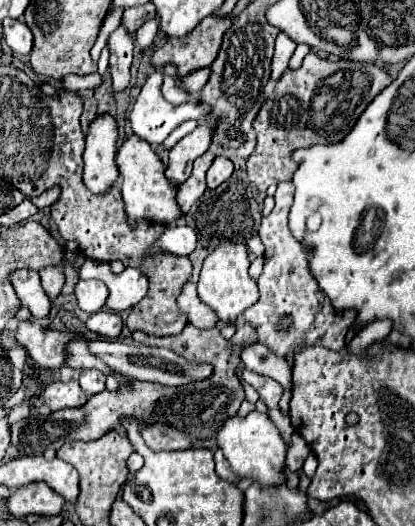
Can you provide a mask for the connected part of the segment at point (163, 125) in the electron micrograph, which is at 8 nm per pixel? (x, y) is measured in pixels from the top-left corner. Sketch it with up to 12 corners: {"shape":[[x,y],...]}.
{"shape":[[154,72],[128,112],[132,132],[158,146],[184,120],[208,116],[208,104],[172,106]]}

